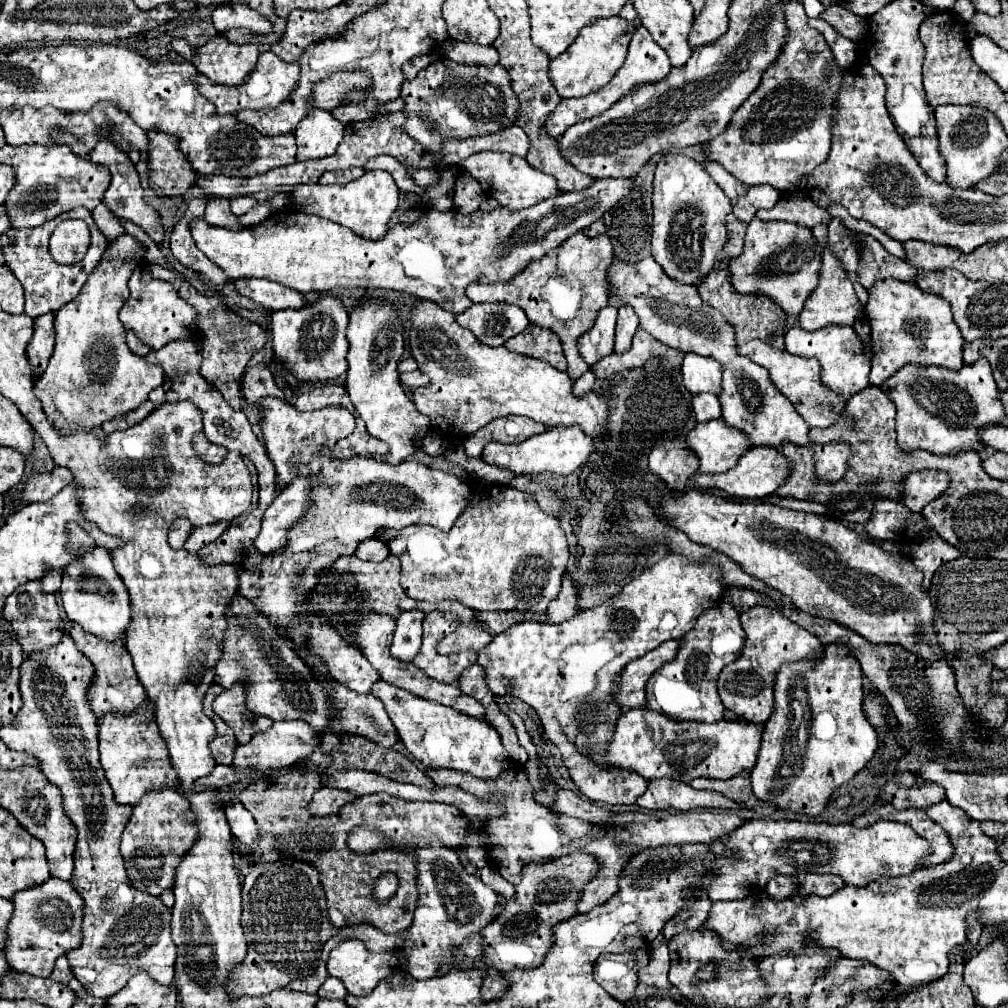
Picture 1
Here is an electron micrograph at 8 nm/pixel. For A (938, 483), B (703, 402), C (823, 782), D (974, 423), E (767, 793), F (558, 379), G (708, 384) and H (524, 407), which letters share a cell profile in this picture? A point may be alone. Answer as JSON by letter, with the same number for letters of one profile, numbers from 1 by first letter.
{"A":1,"B":2,"C":3,"D":4,"E":3,"F":5,"G":6,"H":5}

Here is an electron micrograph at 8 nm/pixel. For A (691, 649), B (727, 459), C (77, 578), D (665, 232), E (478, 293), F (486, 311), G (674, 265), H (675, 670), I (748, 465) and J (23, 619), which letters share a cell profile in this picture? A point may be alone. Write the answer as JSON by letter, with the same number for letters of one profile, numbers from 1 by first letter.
{"A":1,"B":2,"C":3,"D":4,"E":5,"F":6,"G":4,"H":1,"I":7,"J":8}

